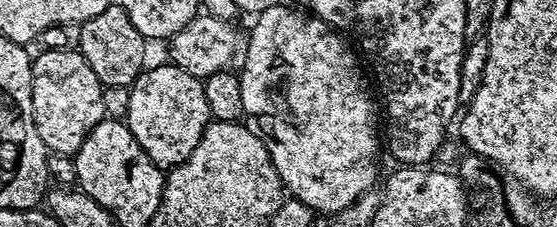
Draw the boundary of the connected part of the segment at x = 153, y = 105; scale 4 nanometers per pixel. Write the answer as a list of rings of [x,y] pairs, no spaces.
[[[165,61],[162,67],[150,66],[129,88],[129,114],[127,122],[135,141],[143,145],[143,153],[162,169],[179,166],[199,145],[205,128],[211,122],[205,85],[183,69]]]

